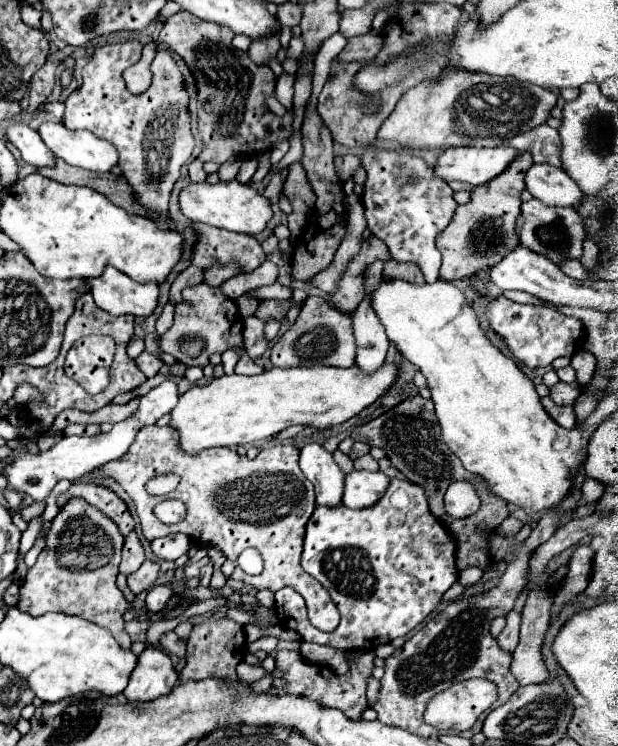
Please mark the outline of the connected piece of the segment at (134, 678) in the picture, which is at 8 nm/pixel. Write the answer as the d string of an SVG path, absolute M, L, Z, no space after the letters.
M147 647L139 655L137 669L133 671L123 695L127 697L129 705L141 705L167 695L175 685L177 673L173 669L171 657L161 649Z

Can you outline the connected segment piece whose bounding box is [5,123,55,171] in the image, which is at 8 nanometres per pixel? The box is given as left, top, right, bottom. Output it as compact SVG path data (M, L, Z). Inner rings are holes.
M11 123L5 135L19 149L19 153L23 155L23 161L27 165L35 167L35 171L39 171L43 167L53 167L55 155L45 147L45 143L41 141L41 135L37 131L33 131L29 125Z

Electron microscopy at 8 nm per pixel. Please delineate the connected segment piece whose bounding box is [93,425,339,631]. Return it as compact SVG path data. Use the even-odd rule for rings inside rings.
M151 425L137 433L133 445L125 457L111 461L99 469L95 475L113 477L121 487L131 495L141 519L143 535L153 541L169 533L185 533L195 537L199 543L217 545L227 559L235 561L243 549L255 547L263 557L263 573L257 577L247 575L241 569L235 569L231 579L247 583L257 591L269 589L279 591L285 585L291 585L299 591L309 609L309 621L321 631L333 631L339 625L339 613L333 605L329 593L301 567L303 537L305 525L315 509L315 489L313 483L299 469L299 449L293 445L279 445L279 465L271 467L257 457L255 461L239 461L239 455L233 451L215 451L205 449L201 453L189 455L183 449L177 449L175 431L171 427ZM161 473L177 473L181 477L179 487L169 493L169 499L179 499L187 507L185 521L177 525L165 525L155 519L153 507L163 501L163 497L153 497L145 491L145 483Z

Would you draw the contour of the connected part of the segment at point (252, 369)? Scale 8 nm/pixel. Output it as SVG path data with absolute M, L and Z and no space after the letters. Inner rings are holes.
M241 353L237 365L235 365L235 373L239 375L257 375L263 373L263 367L259 367L247 353Z

